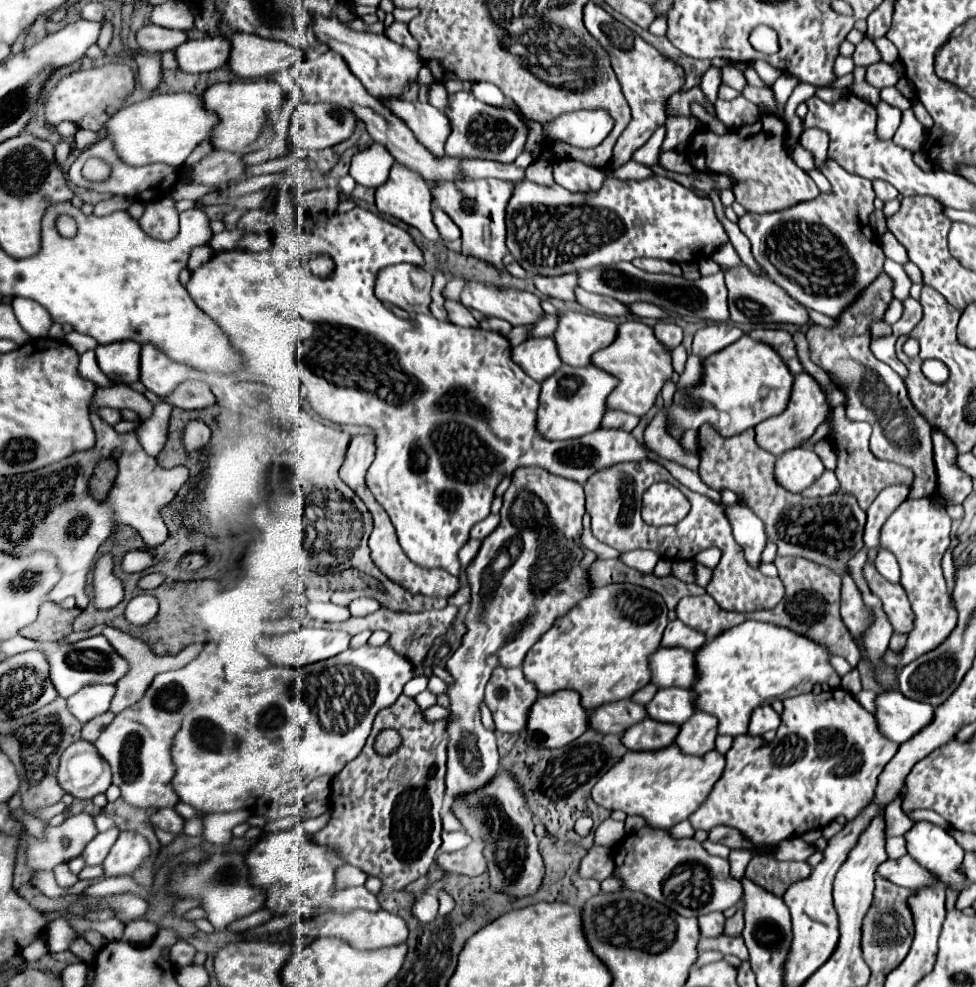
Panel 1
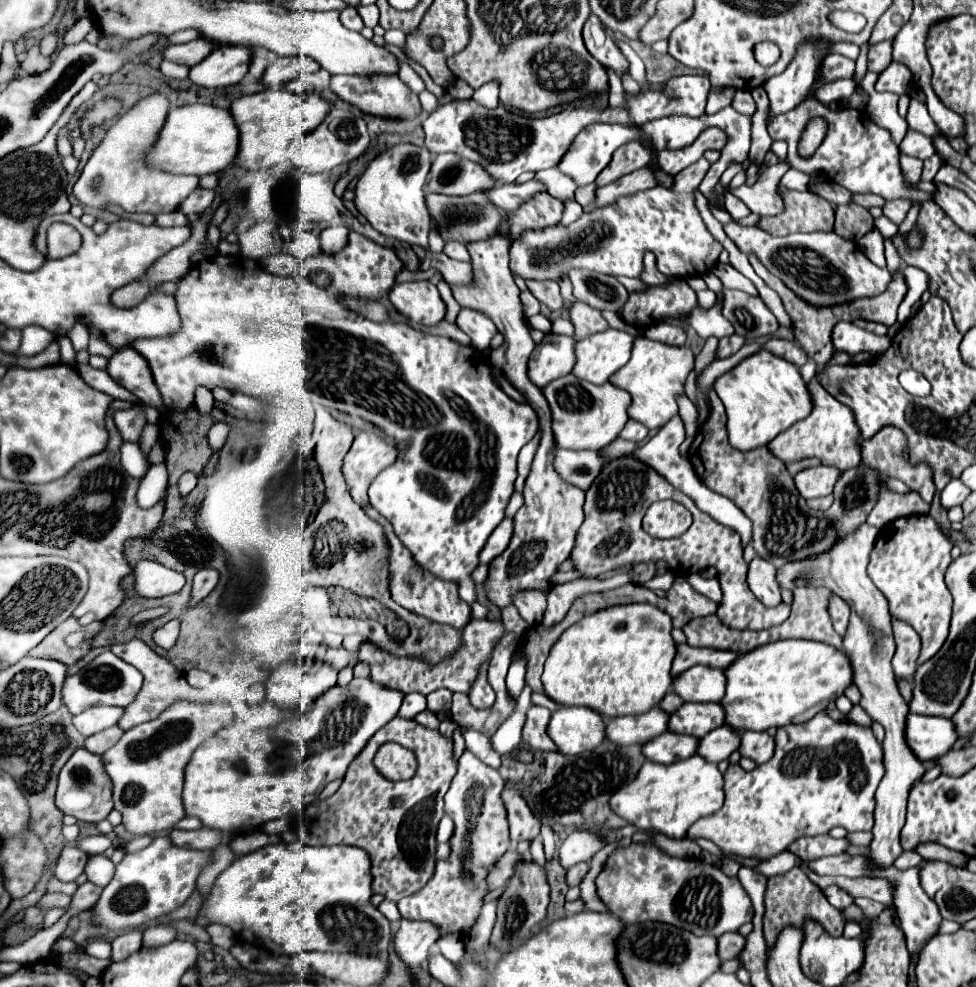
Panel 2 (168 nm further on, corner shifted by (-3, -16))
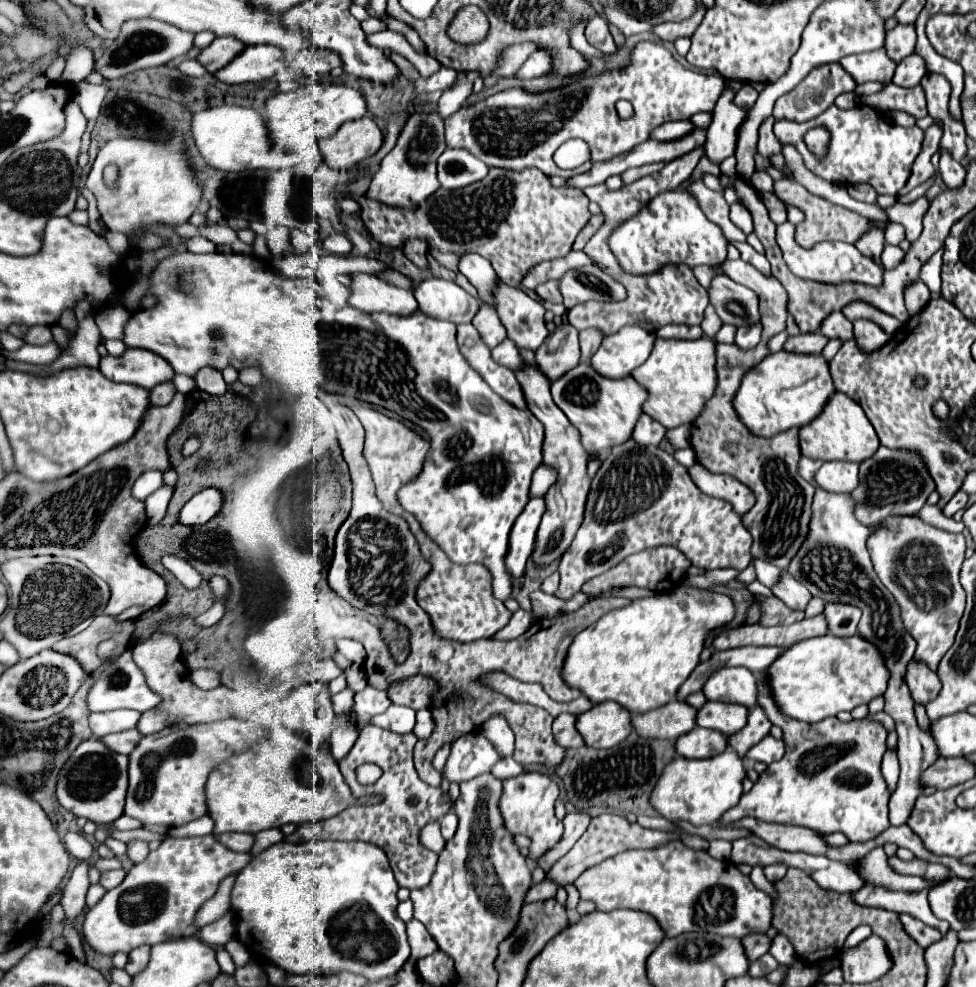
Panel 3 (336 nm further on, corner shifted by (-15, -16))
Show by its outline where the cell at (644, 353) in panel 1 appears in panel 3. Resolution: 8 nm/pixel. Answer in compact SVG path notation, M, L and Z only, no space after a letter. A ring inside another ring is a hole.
M657 338L647 364L641 364L631 374L645 390L647 400L643 404L643 412L653 416L665 428L675 428L681 424L689 424L699 416L705 402L711 398L715 390L715 342L709 338L699 340L665 340Z

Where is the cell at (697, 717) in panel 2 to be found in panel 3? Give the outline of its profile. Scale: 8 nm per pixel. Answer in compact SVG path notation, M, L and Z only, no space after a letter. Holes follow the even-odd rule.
M705 702L705 706L697 712L697 726L717 730L723 736L739 732L745 726L745 722L747 722L747 708L739 704Z

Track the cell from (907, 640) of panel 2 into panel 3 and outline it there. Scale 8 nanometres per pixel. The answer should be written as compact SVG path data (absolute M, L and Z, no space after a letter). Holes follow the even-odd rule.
M911 660L907 668L907 686L915 702L931 702L941 688L937 672L931 672L927 664L919 664L919 660Z

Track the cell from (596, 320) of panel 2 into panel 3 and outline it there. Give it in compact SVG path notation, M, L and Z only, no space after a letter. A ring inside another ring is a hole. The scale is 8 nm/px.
M587 328L587 330L579 332L581 354L583 354L583 356L581 356L581 360L583 360L583 362L587 362L587 360L593 356L593 352L599 348L601 340L603 340L603 332L595 332L595 330L591 330L591 328Z

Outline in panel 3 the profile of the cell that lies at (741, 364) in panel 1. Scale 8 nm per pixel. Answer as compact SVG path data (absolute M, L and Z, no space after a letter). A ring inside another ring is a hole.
M779 350L761 360L751 368L733 398L739 420L749 428L751 434L771 438L789 428L809 424L823 410L827 398L835 392L829 374L829 364L821 354L793 354Z

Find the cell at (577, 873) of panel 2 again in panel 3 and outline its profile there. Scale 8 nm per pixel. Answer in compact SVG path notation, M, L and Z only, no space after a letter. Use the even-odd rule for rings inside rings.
M681 842L619 852L587 868L575 880L575 886L583 900L597 904L597 910L629 908L655 916L667 936L709 932L743 938L749 932L767 932L771 928L771 900L753 886L749 876L741 874L729 860L715 860L707 852L691 850Z

